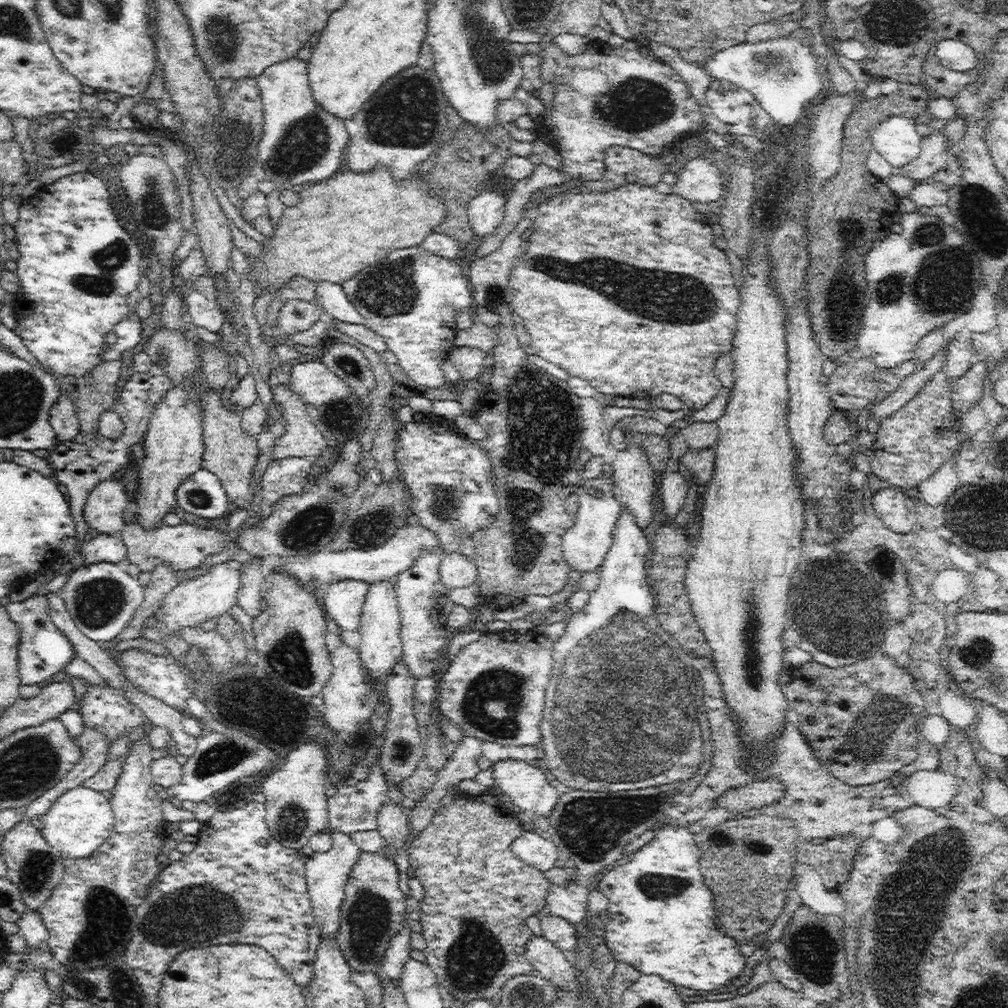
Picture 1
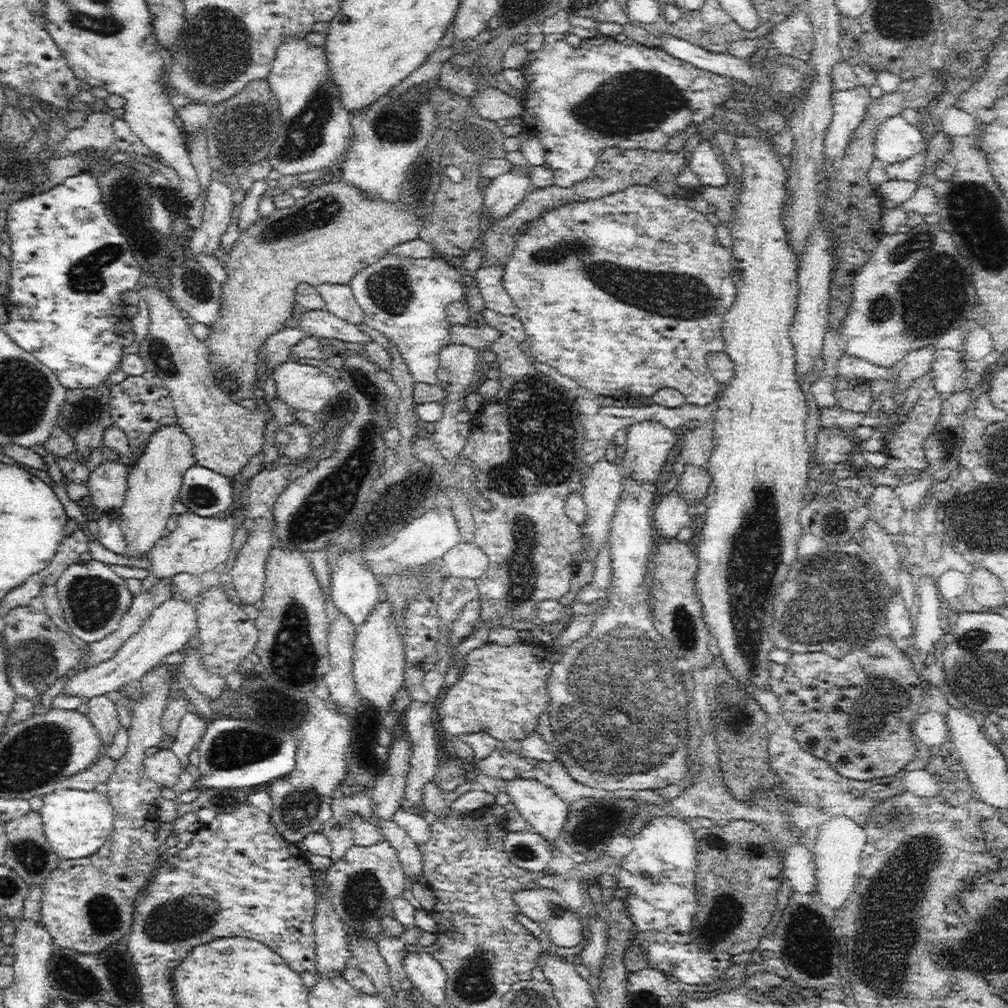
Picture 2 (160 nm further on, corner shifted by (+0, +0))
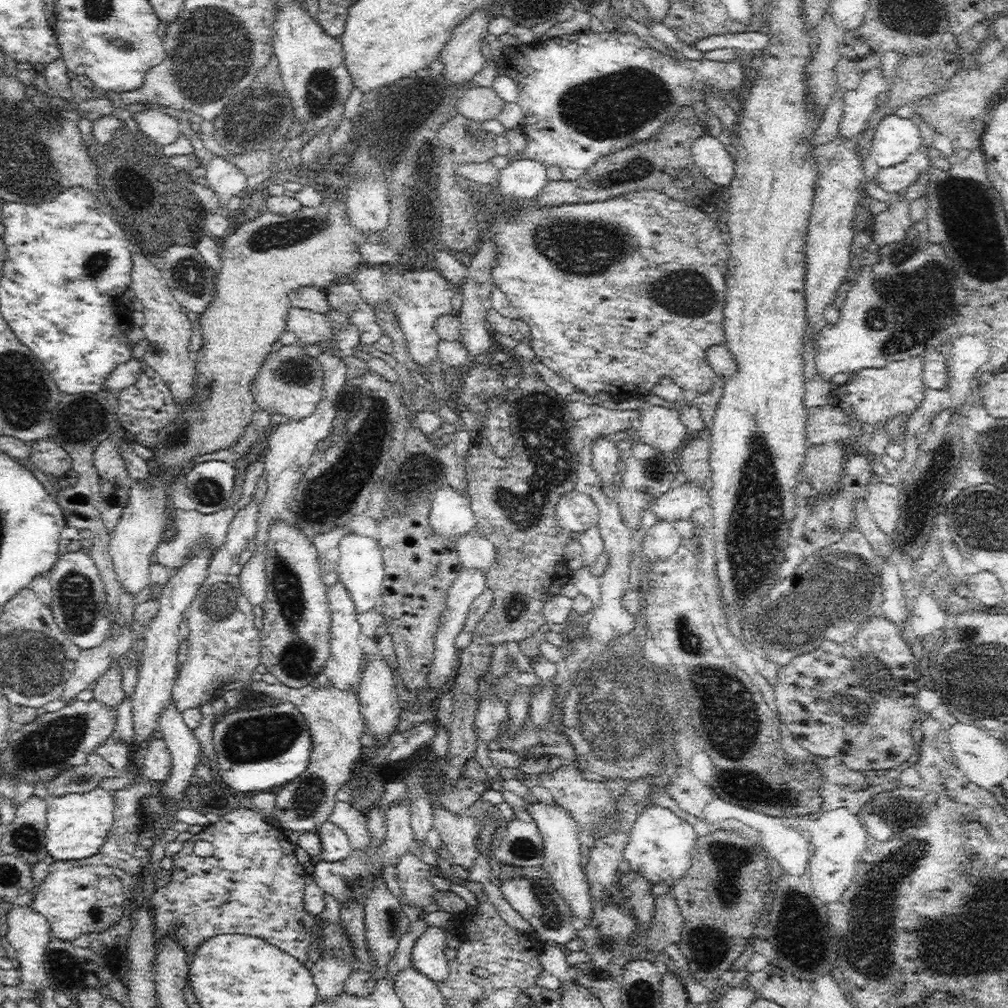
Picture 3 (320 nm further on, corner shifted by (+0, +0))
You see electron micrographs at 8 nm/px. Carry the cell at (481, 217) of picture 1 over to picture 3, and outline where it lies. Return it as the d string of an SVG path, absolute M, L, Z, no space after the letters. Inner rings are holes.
M532 159L510 161L499 171L495 189L505 198L531 202L549 181L546 168L546 165Z

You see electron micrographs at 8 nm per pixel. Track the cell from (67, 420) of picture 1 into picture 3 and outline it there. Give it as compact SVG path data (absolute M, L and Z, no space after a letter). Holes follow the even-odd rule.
M40 439L31 446L28 458L36 468L50 476L53 481L59 477L64 478L68 470L73 469L71 456L54 439Z

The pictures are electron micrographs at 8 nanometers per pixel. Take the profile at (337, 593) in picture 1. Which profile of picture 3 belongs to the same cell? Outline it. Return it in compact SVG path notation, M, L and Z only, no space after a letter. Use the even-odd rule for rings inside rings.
M347 532L339 543L340 551L337 564L332 567L339 576L339 582L344 584L354 602L356 613L362 614L372 610L381 603L382 584L384 580L384 563L378 541L366 536L358 536Z

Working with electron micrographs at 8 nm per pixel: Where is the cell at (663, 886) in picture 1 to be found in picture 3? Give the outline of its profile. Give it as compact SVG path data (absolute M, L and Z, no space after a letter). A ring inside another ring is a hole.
M650 804L642 809L638 818L634 821L628 844L624 848L624 856L628 860L631 870L646 877L652 883L652 886L656 885L660 880L665 880L671 886L675 880L680 880L690 868L697 840L698 835L694 832L690 823L678 817L668 808Z

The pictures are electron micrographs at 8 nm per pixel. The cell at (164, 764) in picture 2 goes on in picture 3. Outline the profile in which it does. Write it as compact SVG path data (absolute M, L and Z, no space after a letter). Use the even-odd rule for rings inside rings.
M163 738L152 739L143 761L141 774L150 780L165 781L171 771L172 756Z

